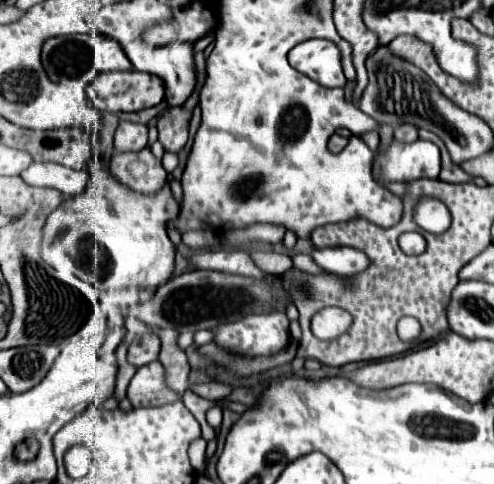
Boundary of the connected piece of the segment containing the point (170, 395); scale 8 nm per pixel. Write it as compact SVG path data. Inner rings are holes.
M152 361L136 371L128 385L128 399L132 407L160 407L178 399L174 391L166 387L164 367L160 361Z

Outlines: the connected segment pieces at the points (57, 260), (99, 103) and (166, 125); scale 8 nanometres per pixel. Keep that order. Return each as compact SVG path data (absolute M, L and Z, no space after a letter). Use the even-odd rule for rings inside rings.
M100 157L90 163L88 171L88 189L62 203L46 221L44 261L52 267L64 267L84 281L112 281L114 287L138 289L160 287L176 269L176 247L164 227L178 213L170 185L154 195L134 193L108 173L108 163Z
M110 71L100 73L88 87L86 95L98 111L120 113L120 111L142 111L164 101L164 83L160 77L140 71Z
M172 107L158 121L158 141L164 145L164 151L178 153L188 141L188 121L190 113L182 107Z

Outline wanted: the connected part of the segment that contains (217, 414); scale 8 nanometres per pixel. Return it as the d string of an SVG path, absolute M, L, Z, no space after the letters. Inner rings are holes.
M218 405L210 408L206 413L206 420L213 429L217 429L218 427L220 427L222 418L223 411L222 408Z

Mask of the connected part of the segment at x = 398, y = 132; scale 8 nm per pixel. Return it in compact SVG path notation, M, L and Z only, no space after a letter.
M400 125L400 127L396 127L394 129L394 139L396 141L406 141L406 143L410 143L410 141L416 141L416 127L414 125Z

